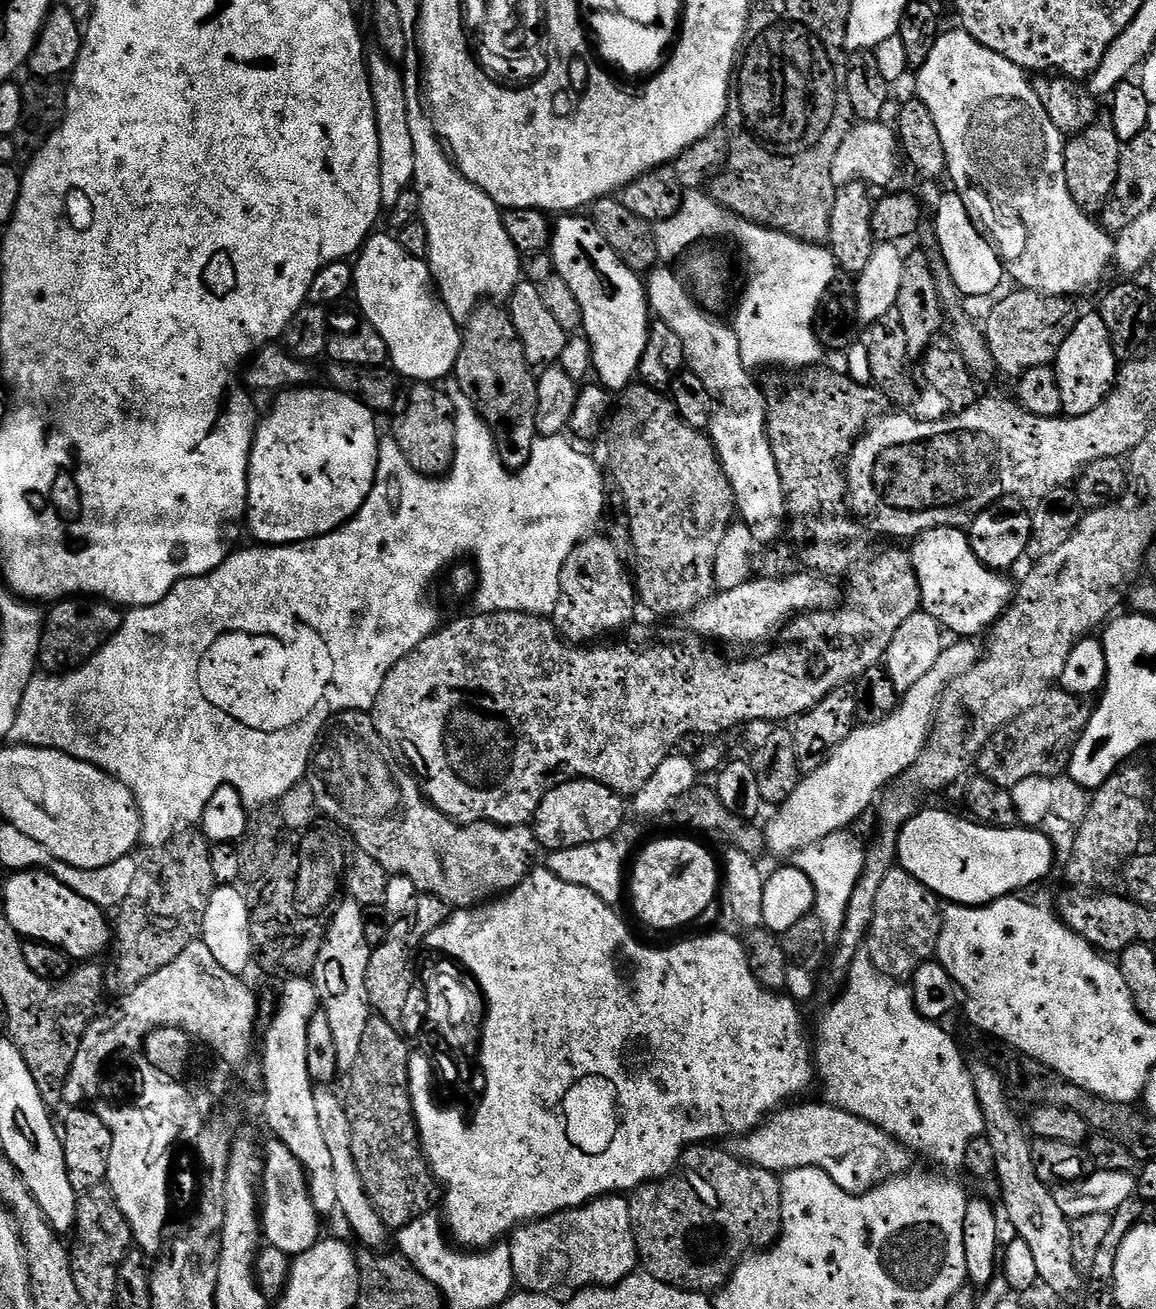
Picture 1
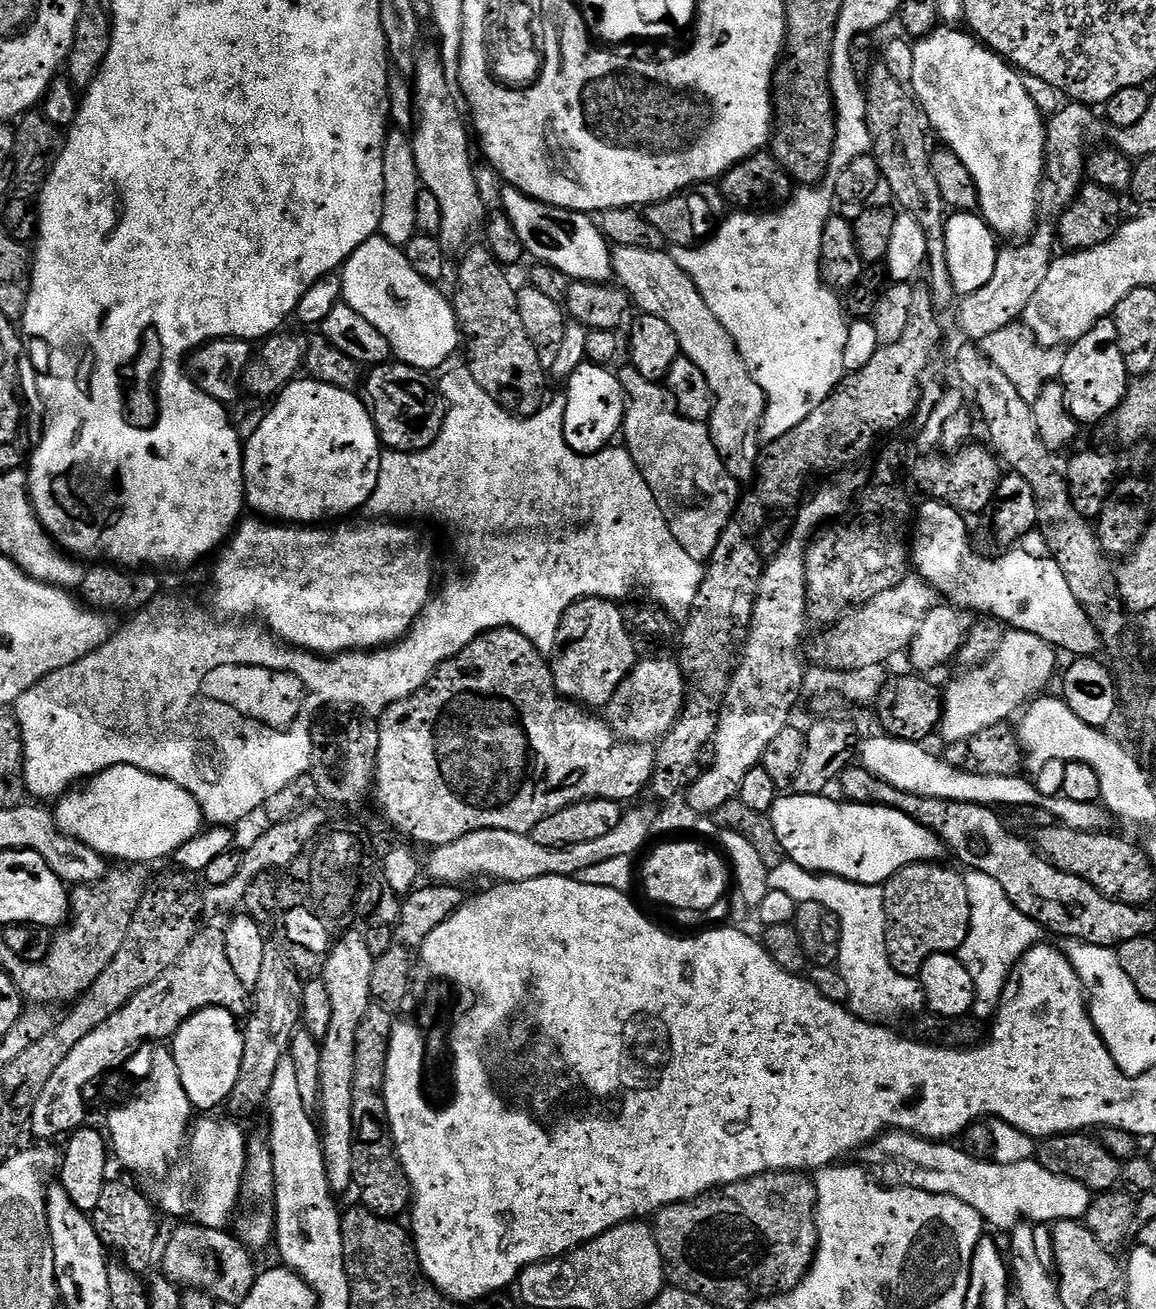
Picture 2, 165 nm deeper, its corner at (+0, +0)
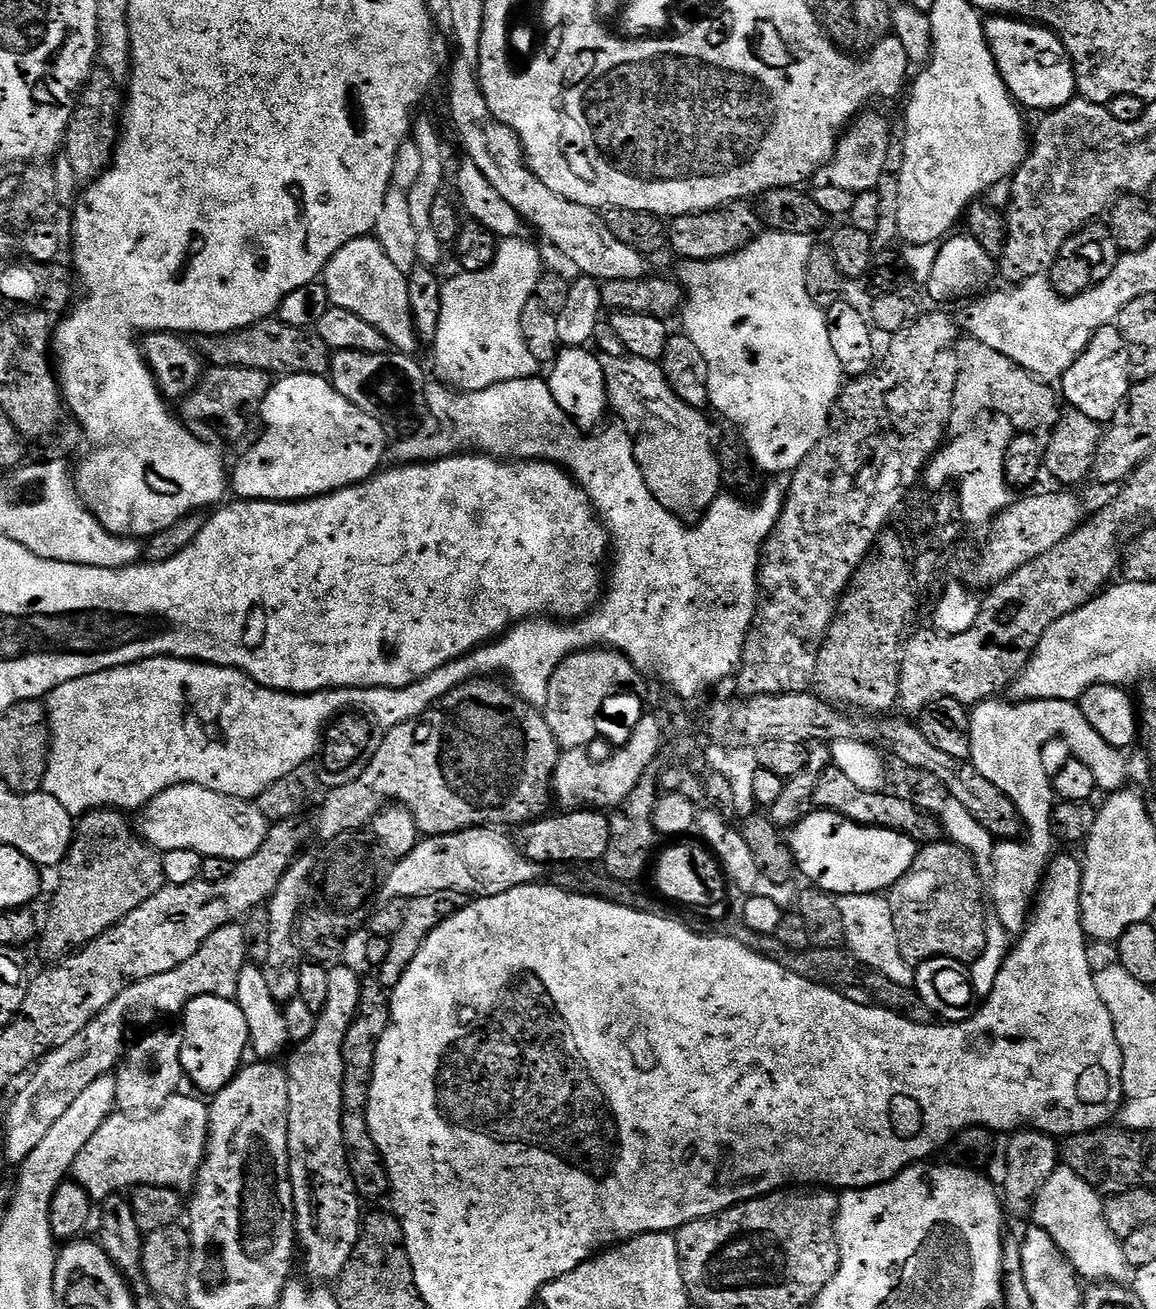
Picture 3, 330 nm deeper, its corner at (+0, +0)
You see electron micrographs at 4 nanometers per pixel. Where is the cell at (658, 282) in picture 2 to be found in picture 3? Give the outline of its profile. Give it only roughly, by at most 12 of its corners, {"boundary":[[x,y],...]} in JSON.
{"boundary":[[457,55],[448,112],[467,159],[580,276],[642,280],[603,215],[554,194]]}

